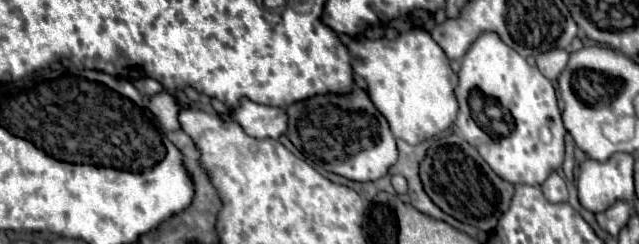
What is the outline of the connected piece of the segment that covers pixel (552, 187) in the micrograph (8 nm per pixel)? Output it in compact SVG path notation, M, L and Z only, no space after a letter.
M552 172L548 176L548 180L540 188L542 188L544 196L548 198L548 202L552 202L552 204L558 204L558 202L566 202L568 200L566 184L564 184L564 180L556 172Z

